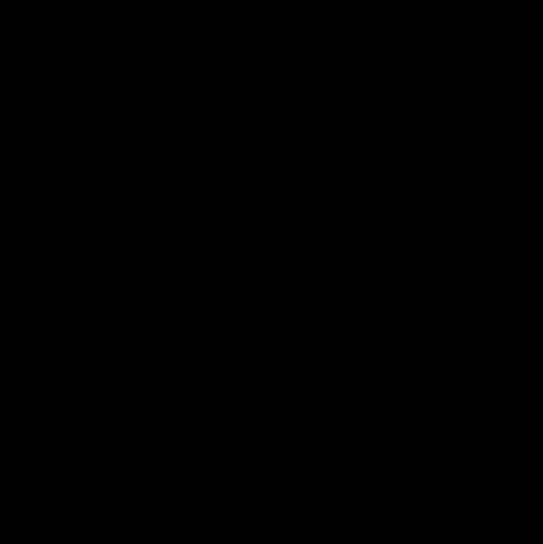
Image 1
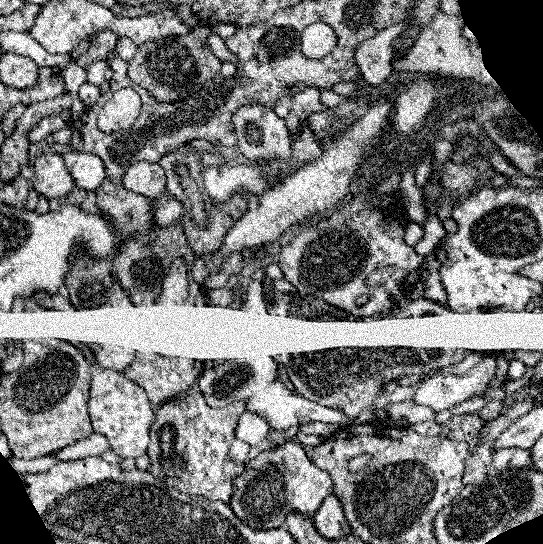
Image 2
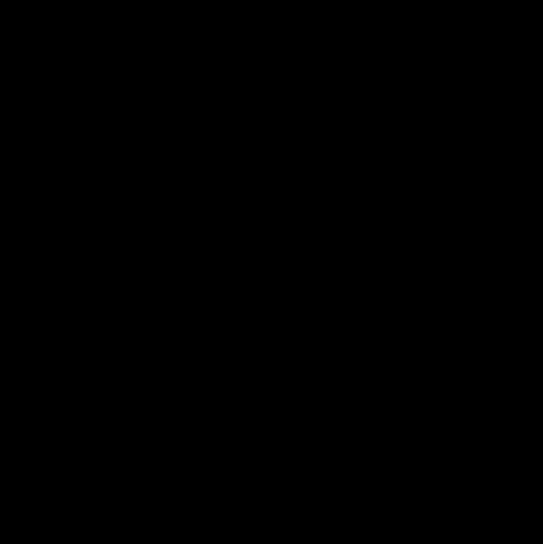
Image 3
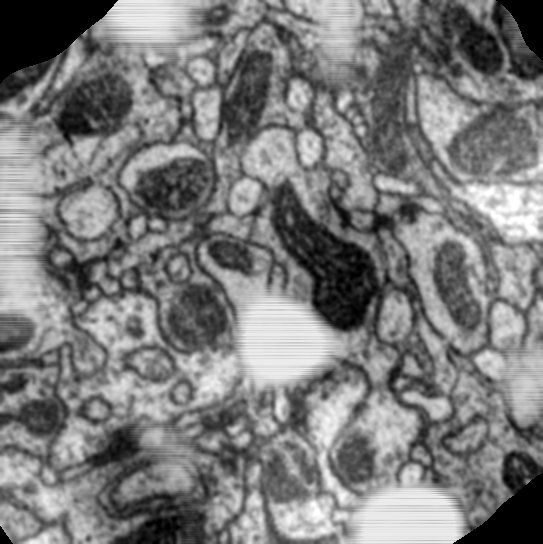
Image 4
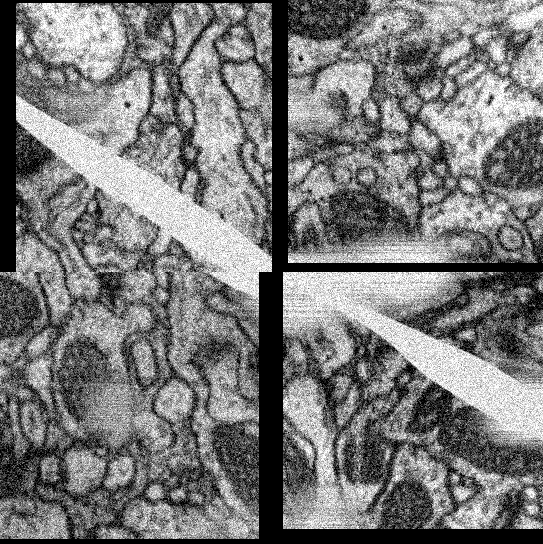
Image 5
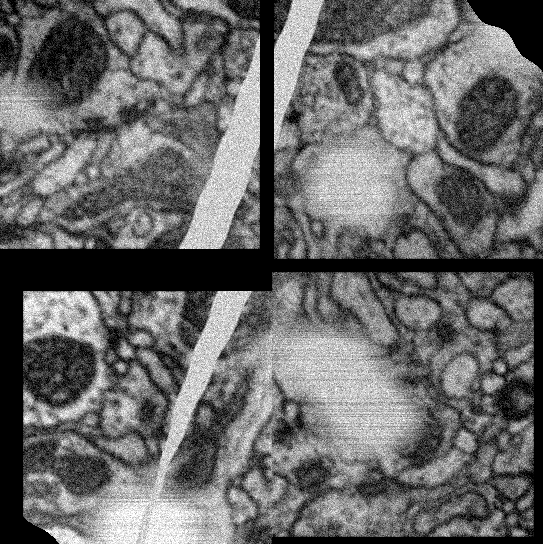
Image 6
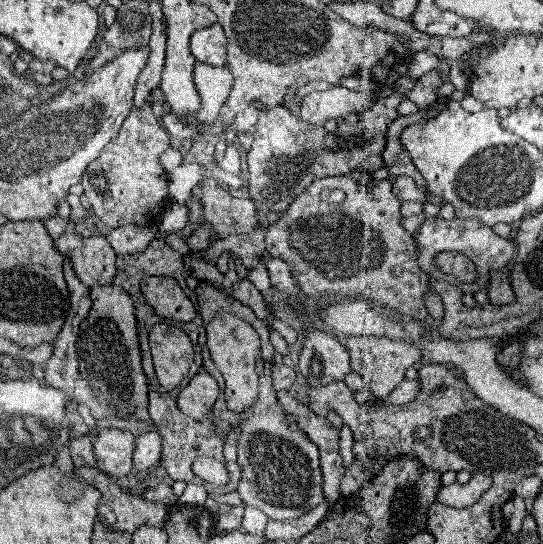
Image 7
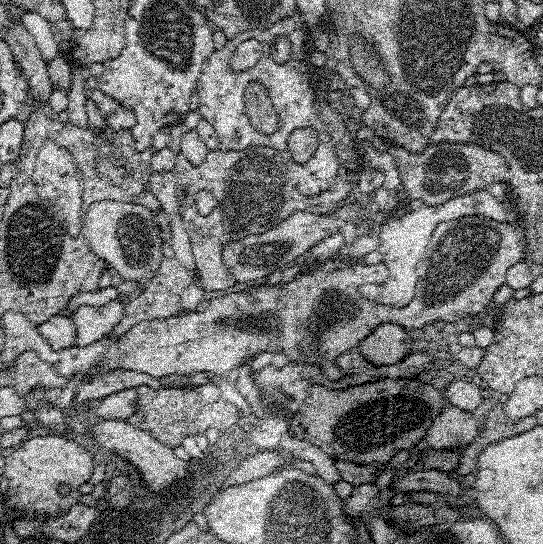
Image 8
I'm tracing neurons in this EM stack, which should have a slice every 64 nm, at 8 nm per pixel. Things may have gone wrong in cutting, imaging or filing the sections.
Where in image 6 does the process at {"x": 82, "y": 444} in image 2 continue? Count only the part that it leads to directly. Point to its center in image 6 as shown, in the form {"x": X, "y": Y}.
{"x": 413, "y": 72}

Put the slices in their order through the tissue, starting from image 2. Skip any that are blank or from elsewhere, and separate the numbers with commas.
2, 6, 7, 5, 8, 4

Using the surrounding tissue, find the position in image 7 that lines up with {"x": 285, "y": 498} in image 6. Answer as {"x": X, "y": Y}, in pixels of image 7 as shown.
{"x": 418, "y": 451}

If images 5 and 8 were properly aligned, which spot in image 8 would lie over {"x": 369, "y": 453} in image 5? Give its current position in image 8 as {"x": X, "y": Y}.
{"x": 440, "y": 166}

